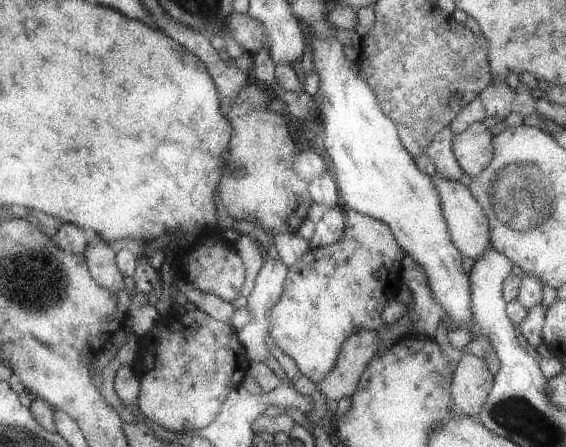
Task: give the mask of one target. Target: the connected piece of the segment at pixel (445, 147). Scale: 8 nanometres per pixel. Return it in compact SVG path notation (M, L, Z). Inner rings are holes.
M449 125L443 128L429 142L429 145L424 149L423 154L428 156L434 166L436 166L436 174L443 176L445 179L458 181L463 174L452 148L452 139L455 134Z

